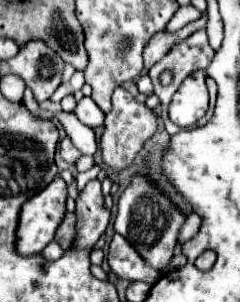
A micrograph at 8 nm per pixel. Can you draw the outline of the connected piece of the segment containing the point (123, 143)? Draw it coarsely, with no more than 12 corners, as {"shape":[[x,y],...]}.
{"shape":[[125,88],[113,92],[101,158],[123,172],[157,132],[157,114]]}

